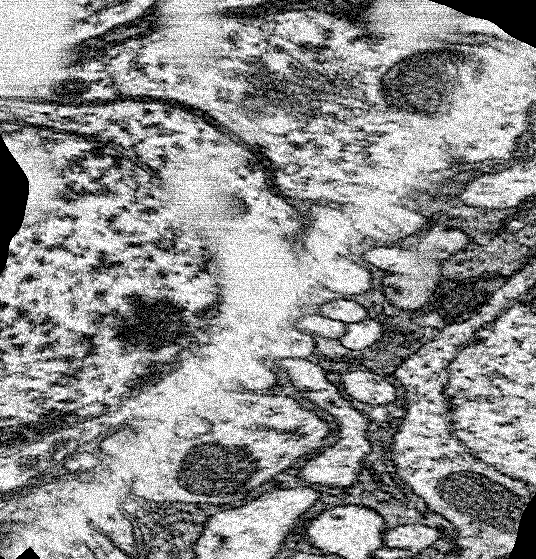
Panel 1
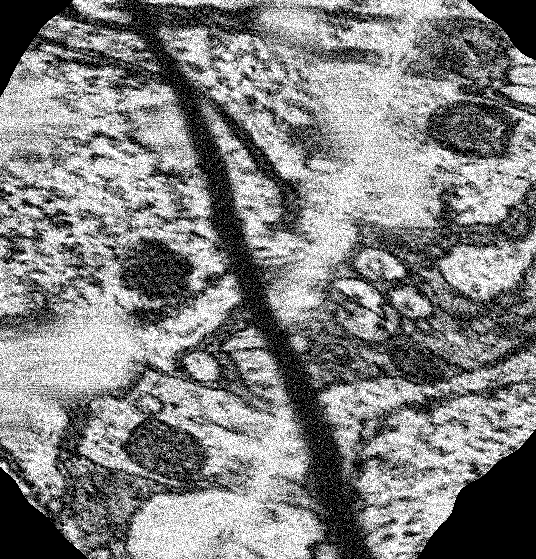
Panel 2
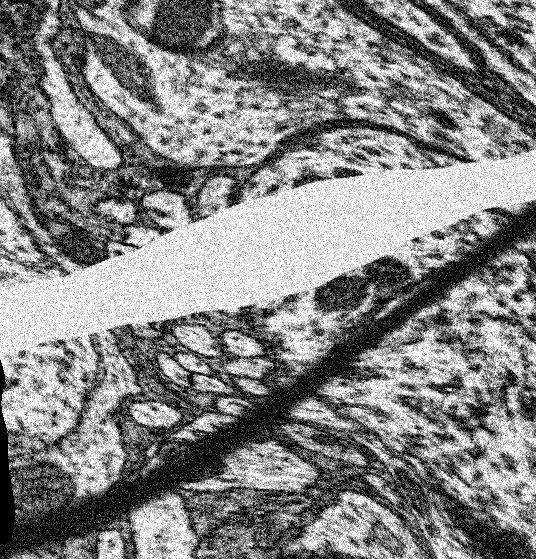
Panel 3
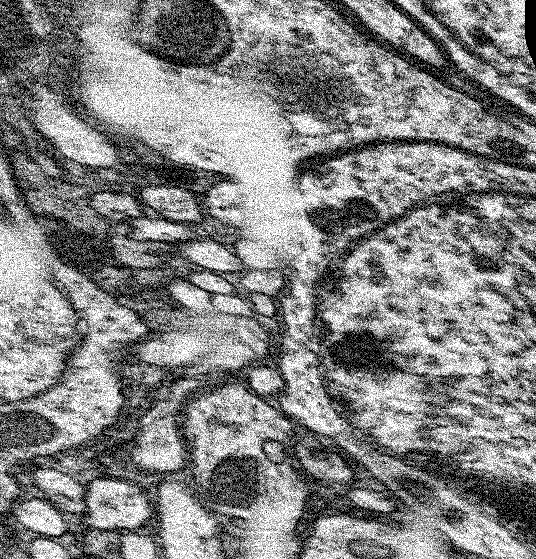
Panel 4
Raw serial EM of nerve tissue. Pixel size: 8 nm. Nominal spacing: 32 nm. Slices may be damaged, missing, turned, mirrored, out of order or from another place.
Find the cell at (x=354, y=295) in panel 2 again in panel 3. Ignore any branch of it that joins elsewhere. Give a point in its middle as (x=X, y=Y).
(x=142, y=237)

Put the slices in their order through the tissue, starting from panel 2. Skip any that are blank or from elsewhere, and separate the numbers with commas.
2, 1, 4, 3

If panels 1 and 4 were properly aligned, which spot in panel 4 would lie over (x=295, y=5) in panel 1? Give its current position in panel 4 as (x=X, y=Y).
(x=333, y=5)

